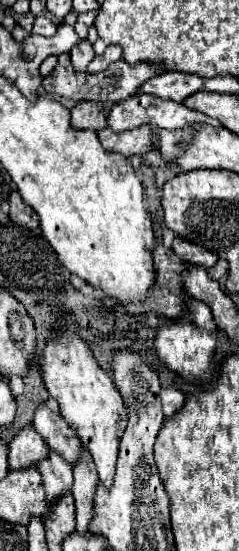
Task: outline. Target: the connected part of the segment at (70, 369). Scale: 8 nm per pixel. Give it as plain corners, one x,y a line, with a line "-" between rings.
62,334
60,340
48,342
40,360
40,374
50,396
58,400
62,418
76,432
82,446
92,454
100,482
110,488
114,482
120,438
128,424
128,410
124,406
122,394
114,386
112,378
98,366
86,342
74,334

